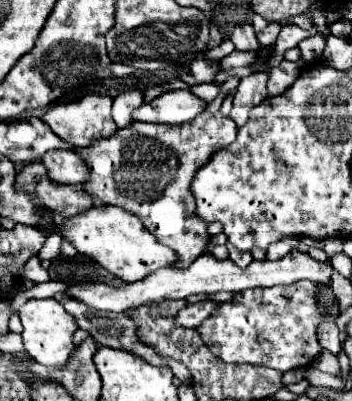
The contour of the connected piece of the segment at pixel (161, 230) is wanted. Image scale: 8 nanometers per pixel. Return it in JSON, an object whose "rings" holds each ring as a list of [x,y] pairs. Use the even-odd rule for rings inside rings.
{"rings":[[[203,110],[195,120],[179,126],[133,122],[127,128],[121,128],[111,138],[95,140],[85,148],[75,148],[89,168],[89,178],[83,182],[83,188],[91,196],[97,196],[103,204],[121,206],[131,214],[135,214],[161,244],[169,246],[177,254],[175,268],[187,268],[201,254],[205,254],[211,238],[207,232],[209,224],[195,214],[195,196],[191,192],[191,180],[195,172],[201,166],[205,166],[217,150],[227,148],[235,140],[235,136],[237,136],[237,124],[229,116],[223,116],[221,112],[211,114],[209,110]]]}

